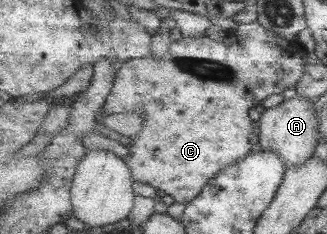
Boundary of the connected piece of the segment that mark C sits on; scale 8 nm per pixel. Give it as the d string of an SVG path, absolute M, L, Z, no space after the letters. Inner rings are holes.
M258 20L253 23L225 23L225 39L222 42L209 39L206 35L199 38L190 38L183 36L178 41L173 41L170 49L161 57L149 56L140 59L131 59L121 64L114 87L111 94L108 96L104 108L102 109L103 116L113 113L135 112L144 119L142 129L135 135L130 137L132 145L127 146L130 151L130 157L124 161L132 169L132 175L135 181L150 184L155 189L163 190L166 194L171 196L175 202L181 204L190 203L196 196L199 196L204 190L204 186L218 174L223 171L228 164L236 163L243 160L248 155L251 155L258 148L251 144L253 136L253 120L249 116L249 110L253 106L261 105L265 98L269 98L272 94L281 94L287 88L297 86L299 80L303 78L305 65L309 60L311 53L307 52L303 45L296 40L287 40L273 32L273 29L265 28Z

